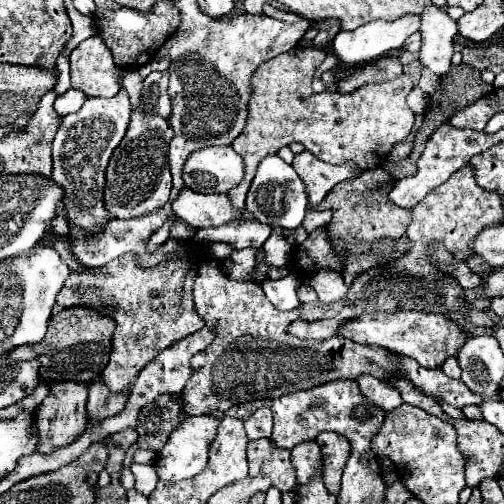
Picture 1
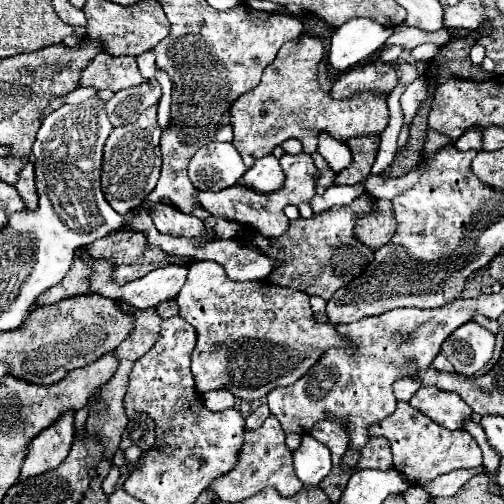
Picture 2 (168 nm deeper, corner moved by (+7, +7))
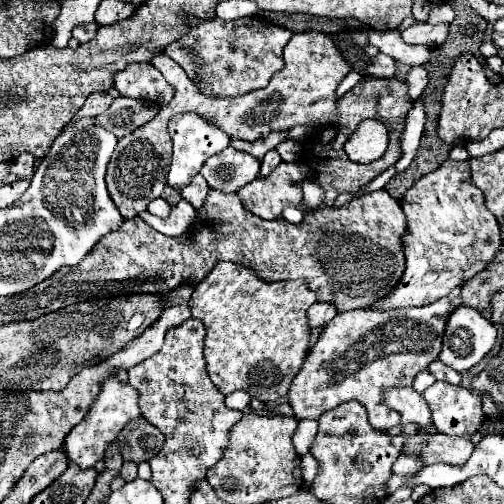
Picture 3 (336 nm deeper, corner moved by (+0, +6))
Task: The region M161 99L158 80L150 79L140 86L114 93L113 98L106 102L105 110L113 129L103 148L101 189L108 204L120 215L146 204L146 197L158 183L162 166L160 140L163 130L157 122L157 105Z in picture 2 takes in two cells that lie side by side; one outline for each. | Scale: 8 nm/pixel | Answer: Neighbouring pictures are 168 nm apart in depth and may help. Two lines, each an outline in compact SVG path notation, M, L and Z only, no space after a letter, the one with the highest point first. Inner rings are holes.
M156 79L126 88L113 94L106 102L105 110L113 127L127 126L136 122L140 114L152 105L159 105L162 99L161 87Z
M152 105L140 114L136 122L113 127L106 139L103 148L101 189L108 204L120 215L146 204L146 197L154 191L158 183L162 166L160 140L163 130L157 122L157 111L157 105Z

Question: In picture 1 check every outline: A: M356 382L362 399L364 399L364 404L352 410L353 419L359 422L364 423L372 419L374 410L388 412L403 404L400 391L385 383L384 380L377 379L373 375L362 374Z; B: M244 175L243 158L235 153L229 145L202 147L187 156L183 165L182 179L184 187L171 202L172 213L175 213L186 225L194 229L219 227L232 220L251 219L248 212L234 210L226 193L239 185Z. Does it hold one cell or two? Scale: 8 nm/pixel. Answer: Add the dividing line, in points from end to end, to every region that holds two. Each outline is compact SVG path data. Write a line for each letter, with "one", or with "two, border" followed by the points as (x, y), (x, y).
A: one
B: two, border (184, 186), (201, 193), (222, 192), (225, 194)

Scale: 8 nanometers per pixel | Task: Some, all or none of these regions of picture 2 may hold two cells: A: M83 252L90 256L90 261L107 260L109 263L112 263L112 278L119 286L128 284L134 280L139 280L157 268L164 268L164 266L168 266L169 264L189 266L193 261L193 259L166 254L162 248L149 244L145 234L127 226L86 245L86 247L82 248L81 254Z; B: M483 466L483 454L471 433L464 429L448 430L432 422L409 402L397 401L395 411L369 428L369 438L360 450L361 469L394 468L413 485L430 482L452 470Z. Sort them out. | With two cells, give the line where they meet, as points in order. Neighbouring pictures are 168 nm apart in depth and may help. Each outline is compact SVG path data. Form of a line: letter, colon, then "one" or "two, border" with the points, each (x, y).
A: one
B: two, border (369, 437), (380, 435), (388, 441), (393, 467)

